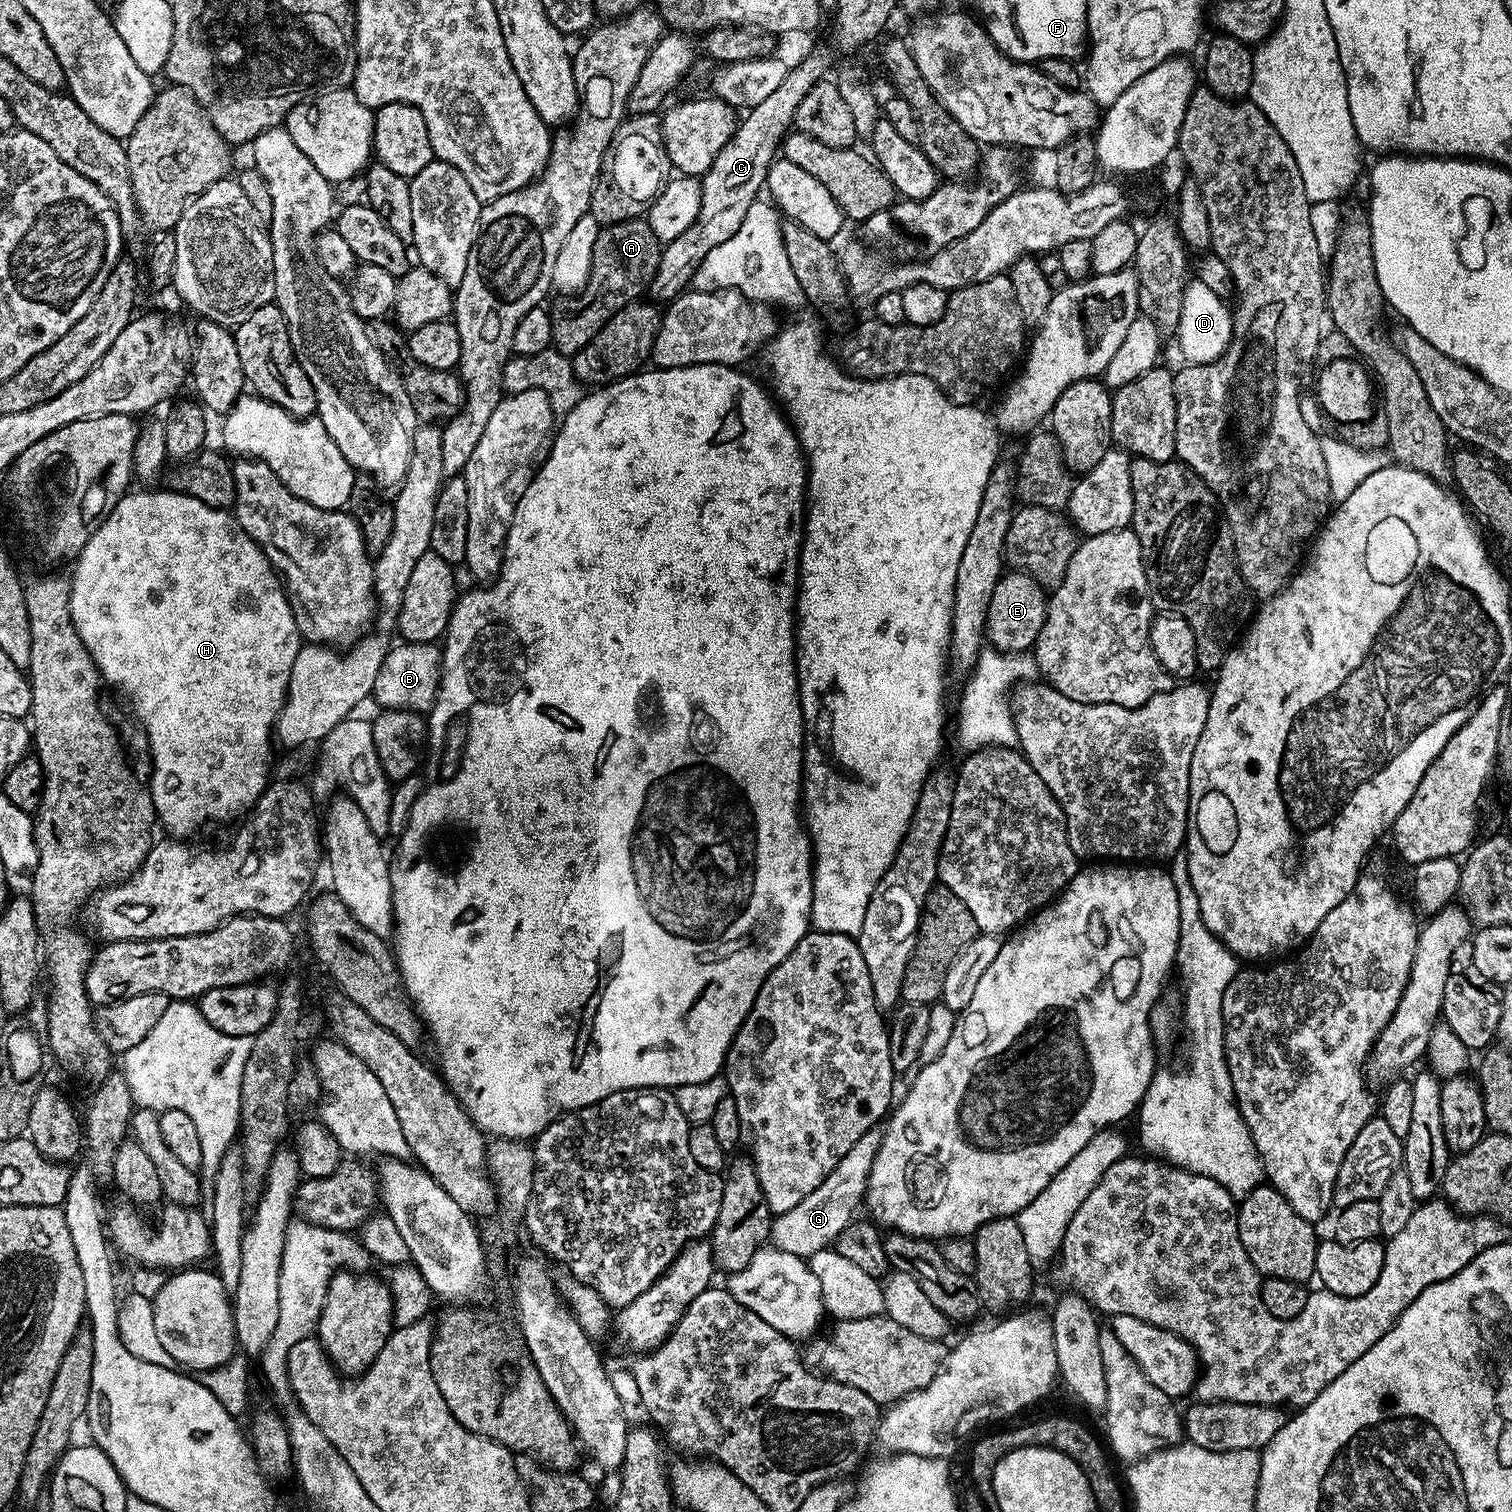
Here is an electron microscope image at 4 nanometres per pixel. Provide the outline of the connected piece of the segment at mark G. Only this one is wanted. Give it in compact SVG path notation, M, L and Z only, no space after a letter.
M879 1127L862 1134L862 1138L858 1138L858 1142L854 1142L854 1146L846 1150L846 1158L842 1158L838 1166L830 1170L830 1174L822 1182L822 1186L814 1190L814 1194L806 1194L806 1198L802 1198L802 1202L798 1202L794 1210L781 1212L773 1219L771 1243L783 1252L805 1258L811 1258L815 1252L835 1245L838 1234L842 1234L847 1224L853 1223L857 1215L856 1207L861 1207L870 1178L870 1166L874 1166L874 1158L883 1137L884 1133Z

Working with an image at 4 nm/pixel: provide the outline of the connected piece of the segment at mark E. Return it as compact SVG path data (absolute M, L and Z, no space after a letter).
M1015 570L1005 571L990 597L990 610L986 614L984 627L987 643L998 652L1027 653L1036 643L1042 630L1042 622L1046 622L1048 597L1046 589L1030 574Z

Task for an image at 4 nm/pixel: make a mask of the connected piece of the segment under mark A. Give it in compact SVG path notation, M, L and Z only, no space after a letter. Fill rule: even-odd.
M647 219L623 220L617 224L605 224L594 242L594 258L590 266L590 278L575 297L572 308L555 309L552 312L552 347L566 357L580 352L628 304L639 301L648 291L648 284L658 270L662 245Z

